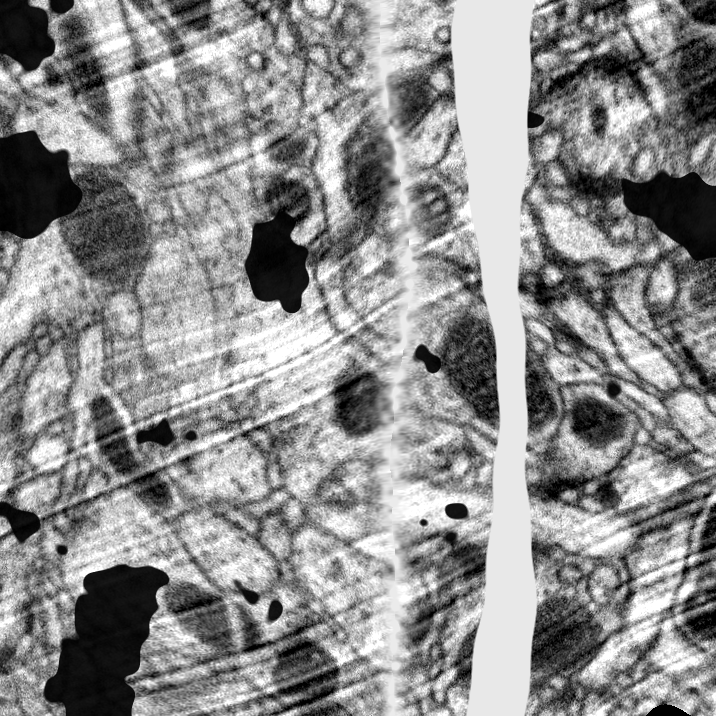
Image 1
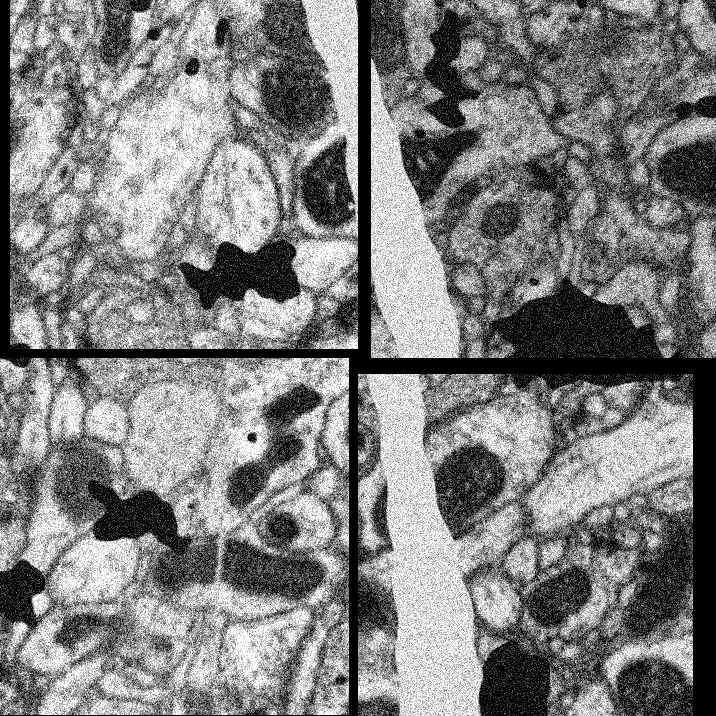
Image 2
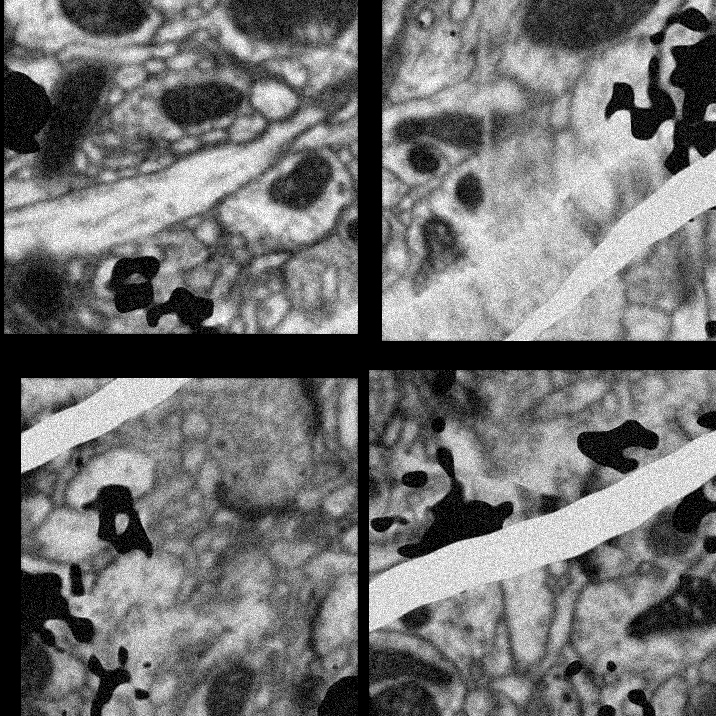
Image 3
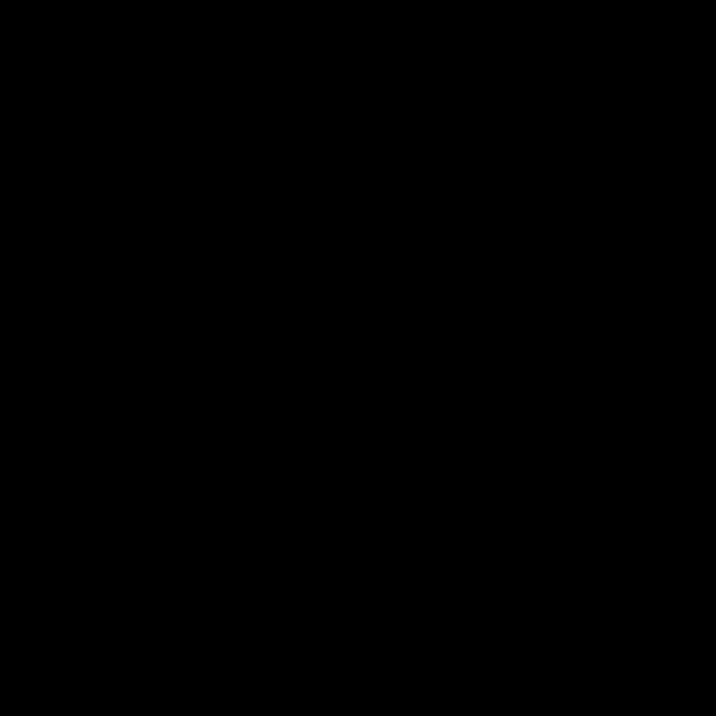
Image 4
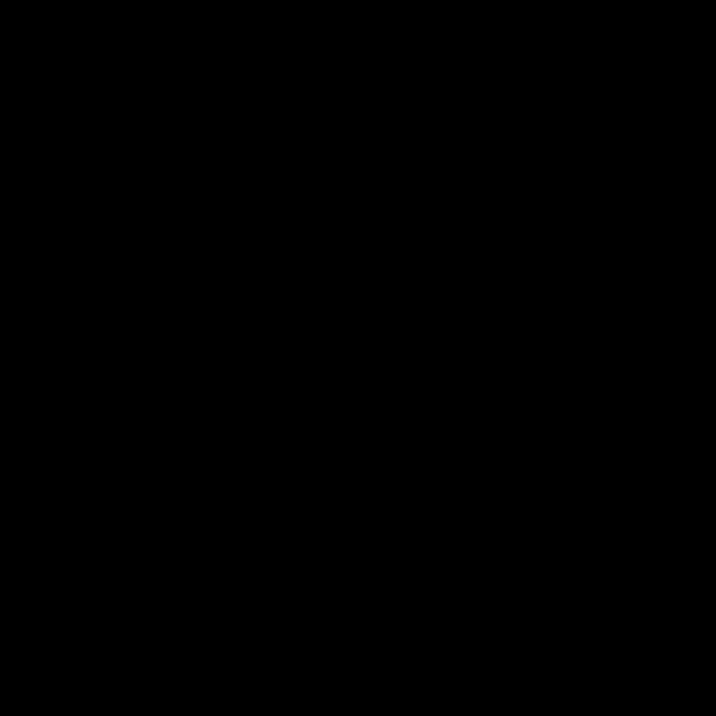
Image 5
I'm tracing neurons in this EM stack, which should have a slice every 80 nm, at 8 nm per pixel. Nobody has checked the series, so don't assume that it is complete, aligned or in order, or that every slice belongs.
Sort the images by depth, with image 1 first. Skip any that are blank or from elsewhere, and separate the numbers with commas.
1, 2, 3

